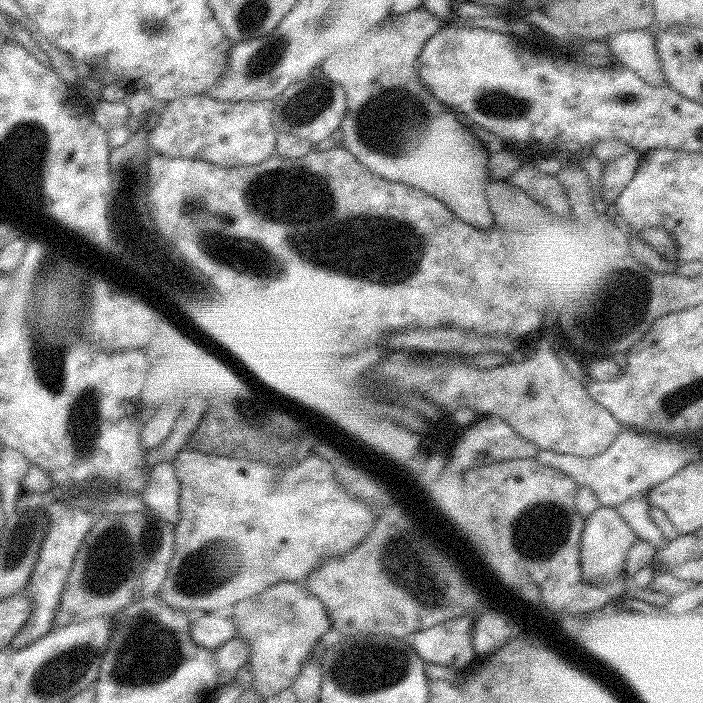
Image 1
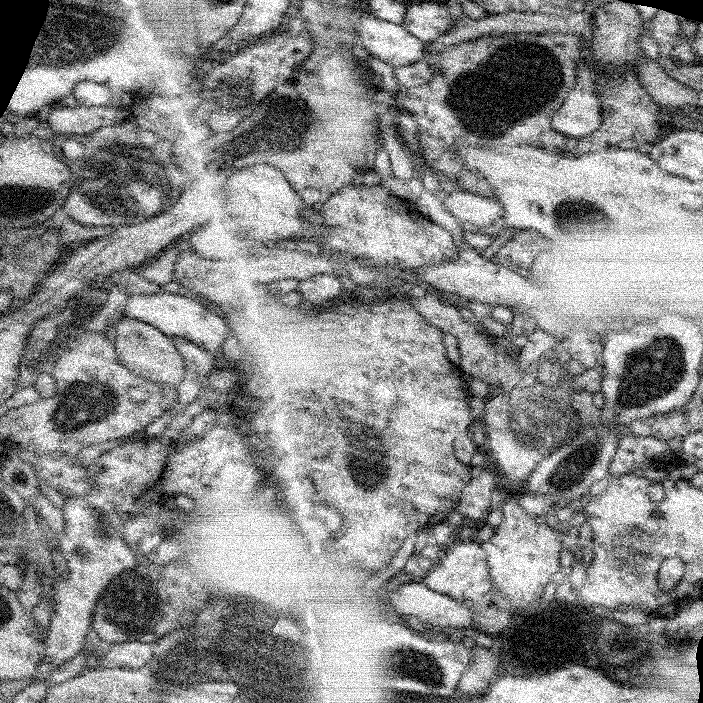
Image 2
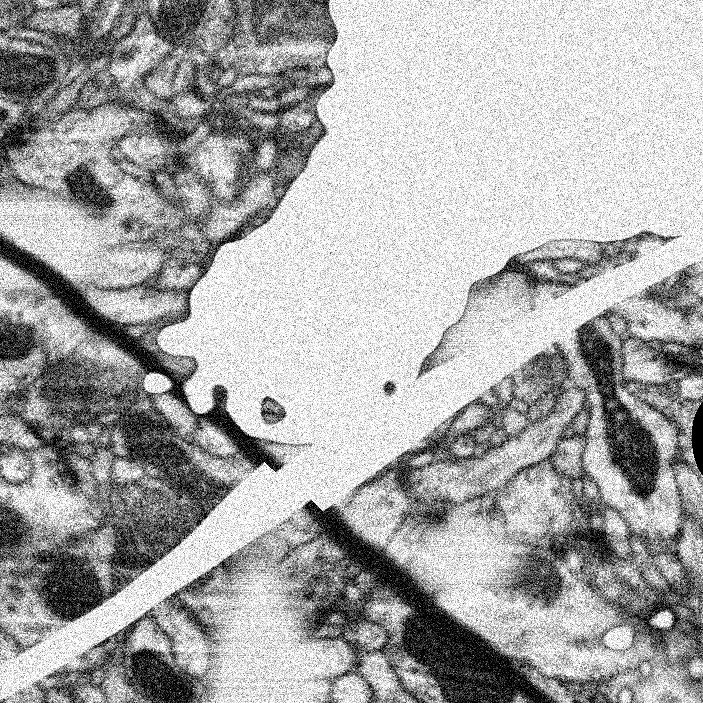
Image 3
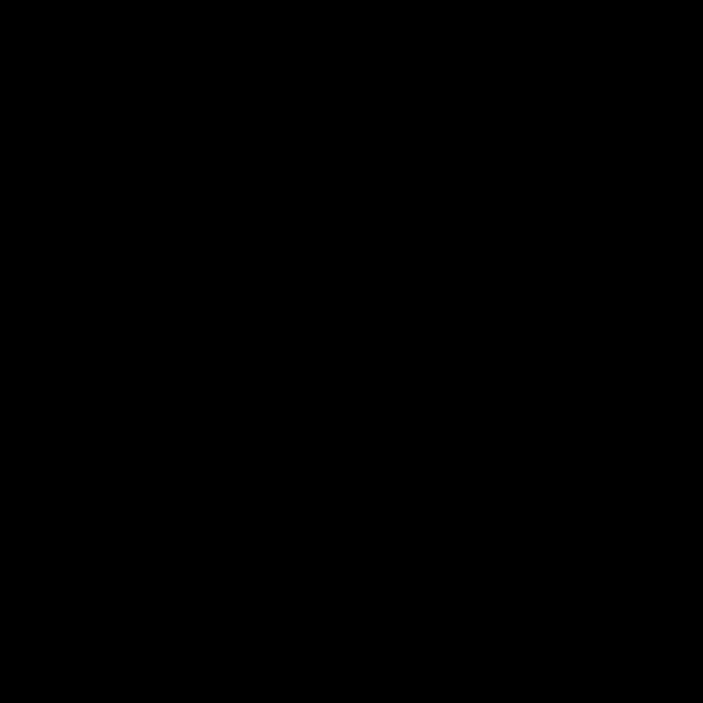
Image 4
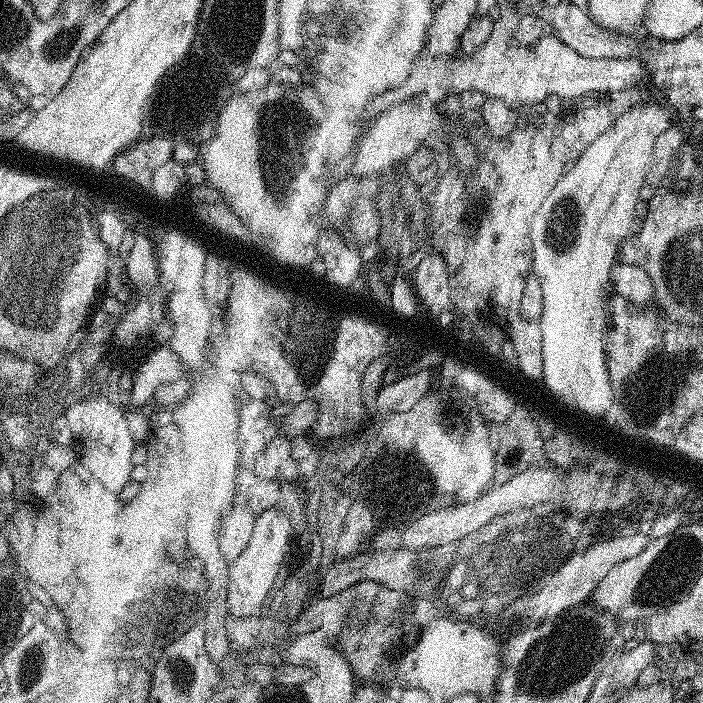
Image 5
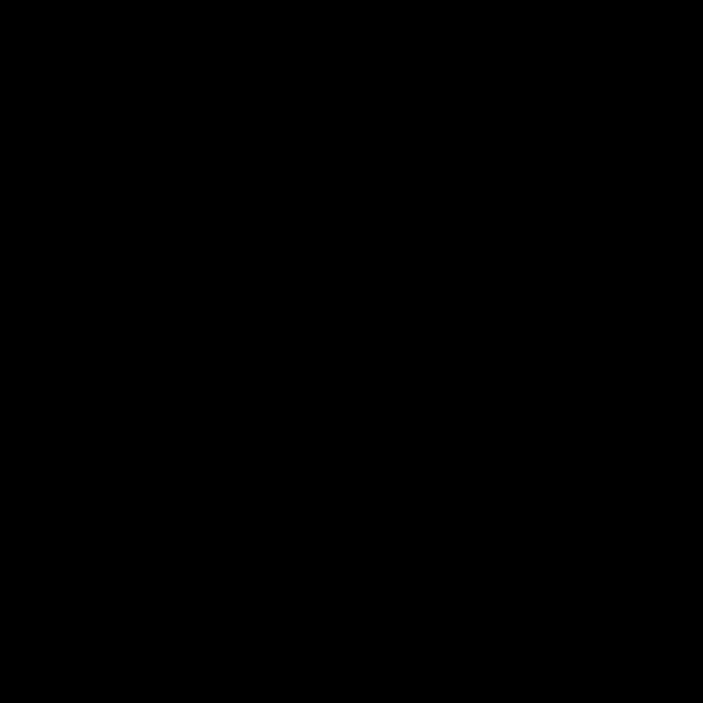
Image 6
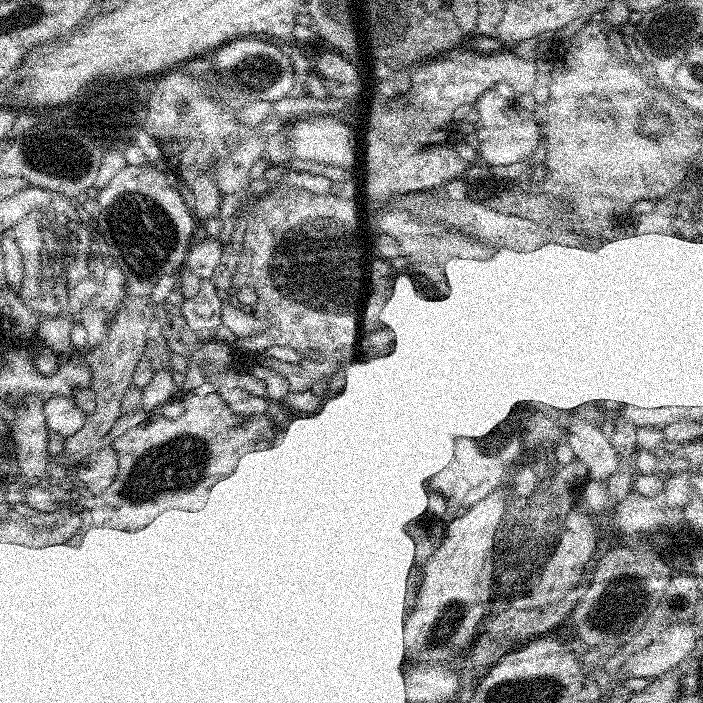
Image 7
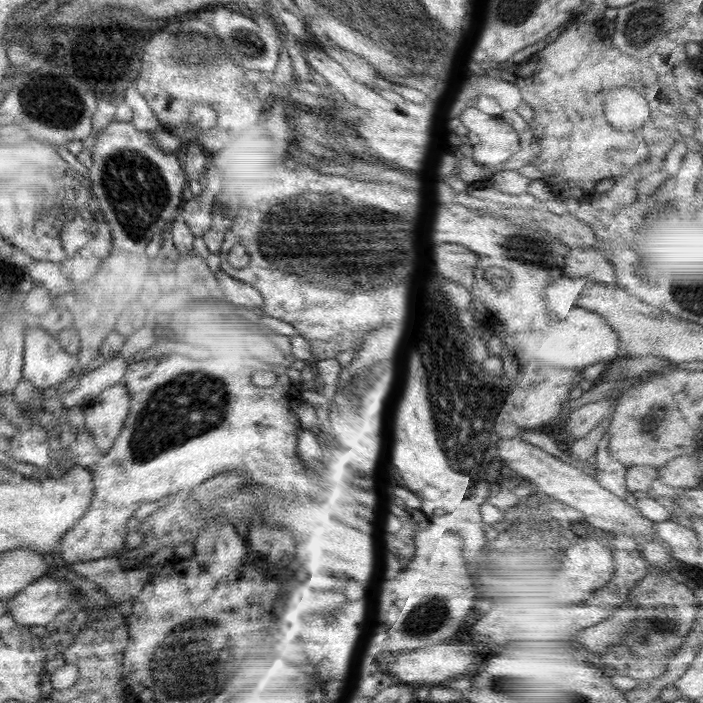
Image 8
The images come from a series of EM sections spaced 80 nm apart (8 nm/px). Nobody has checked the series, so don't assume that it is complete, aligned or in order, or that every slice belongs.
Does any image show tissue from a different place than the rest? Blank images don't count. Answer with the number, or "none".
1

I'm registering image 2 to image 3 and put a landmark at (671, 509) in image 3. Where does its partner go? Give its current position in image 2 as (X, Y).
(699, 337)

